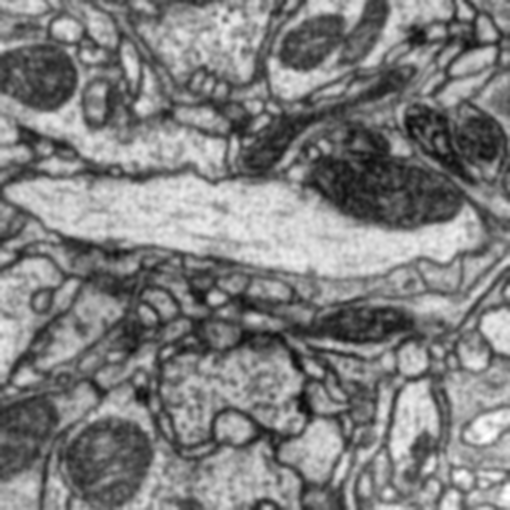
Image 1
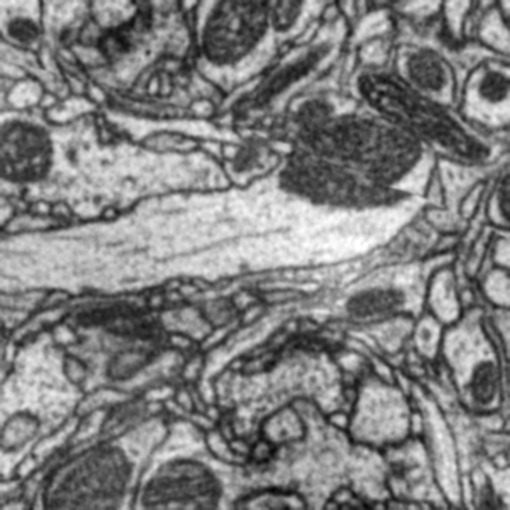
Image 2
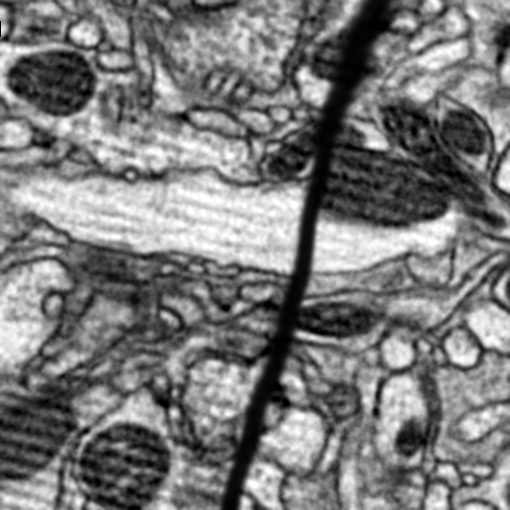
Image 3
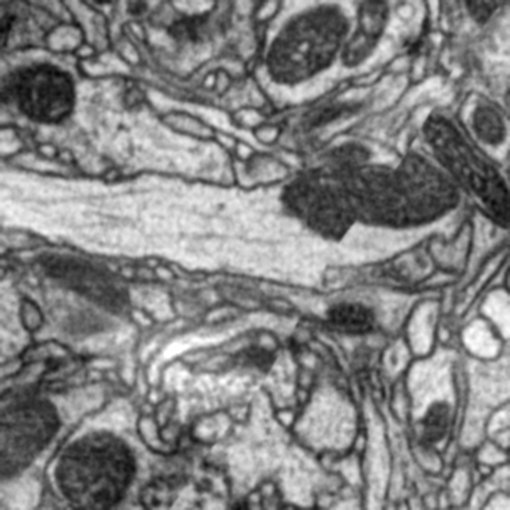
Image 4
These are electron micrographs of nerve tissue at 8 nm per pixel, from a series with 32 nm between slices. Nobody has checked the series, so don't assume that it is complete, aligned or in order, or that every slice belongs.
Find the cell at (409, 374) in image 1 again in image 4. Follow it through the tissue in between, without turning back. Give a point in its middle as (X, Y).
(419, 329)

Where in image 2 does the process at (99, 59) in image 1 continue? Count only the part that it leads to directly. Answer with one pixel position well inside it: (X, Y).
(77, 107)

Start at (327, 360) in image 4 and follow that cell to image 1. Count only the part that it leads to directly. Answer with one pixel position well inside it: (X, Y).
(315, 453)

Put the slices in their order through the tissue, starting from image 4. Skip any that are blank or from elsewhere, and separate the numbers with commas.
4, 2, 3, 1

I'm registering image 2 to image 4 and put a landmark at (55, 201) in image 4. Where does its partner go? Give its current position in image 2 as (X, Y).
(63, 253)

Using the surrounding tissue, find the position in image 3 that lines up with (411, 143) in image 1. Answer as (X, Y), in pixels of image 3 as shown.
(390, 137)

